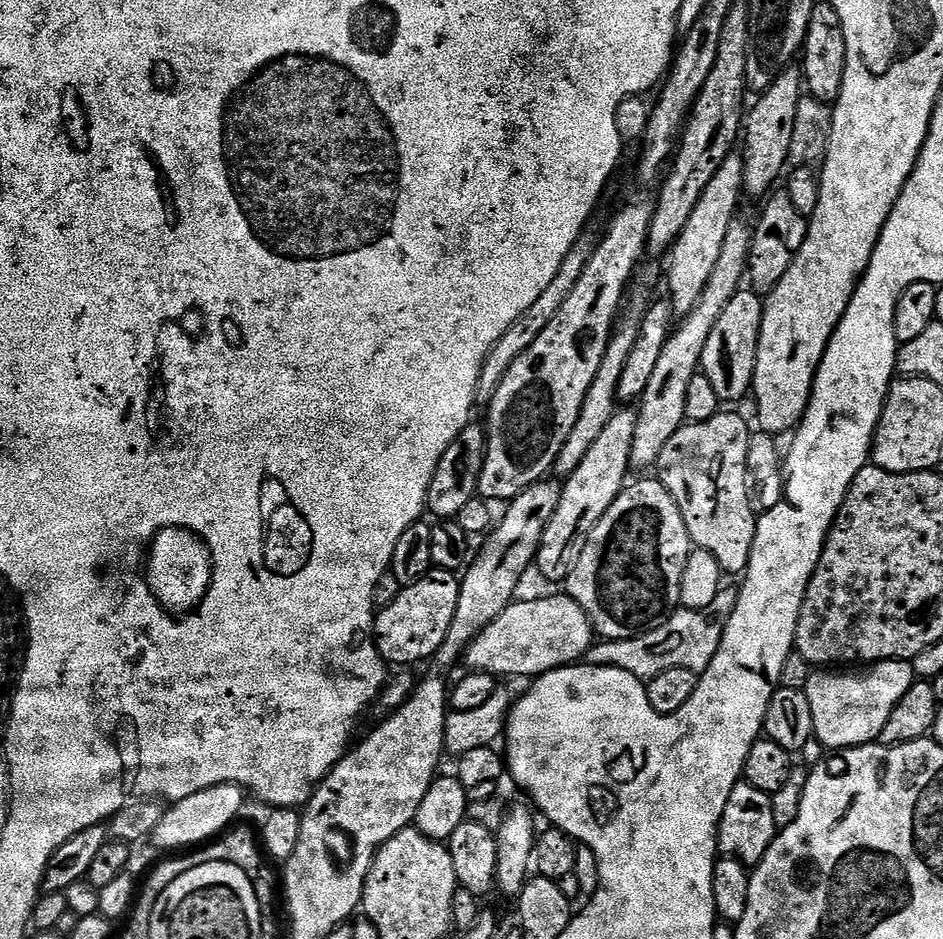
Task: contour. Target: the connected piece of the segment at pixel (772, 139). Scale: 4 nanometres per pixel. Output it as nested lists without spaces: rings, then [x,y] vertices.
[[[790,66],[770,87],[755,97],[756,105],[747,109],[746,127],[742,132],[742,155],[744,191],[749,197],[767,197],[773,191],[772,183],[780,175],[781,179],[789,167],[790,138],[794,138],[794,118],[798,115],[798,104],[805,84],[801,69]]]

